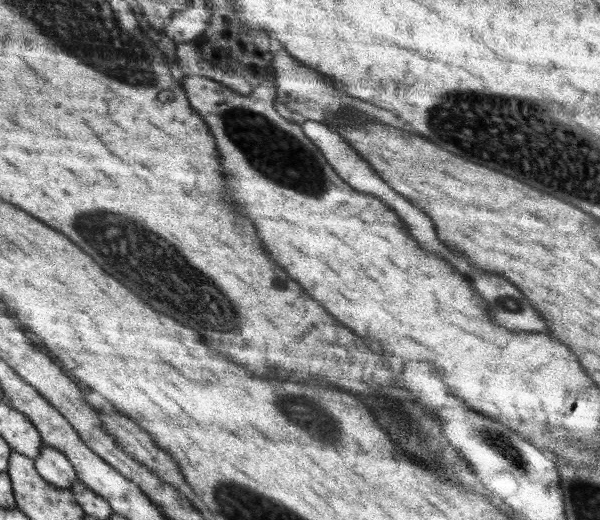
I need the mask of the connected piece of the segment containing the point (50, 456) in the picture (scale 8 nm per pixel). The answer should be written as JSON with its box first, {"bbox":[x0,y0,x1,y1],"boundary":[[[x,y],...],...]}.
{"bbox":[35,446,78,489],"boundary":[[[51,446],[41,448],[39,456],[35,458],[35,467],[49,484],[57,488],[70,489],[78,478],[67,456]]]}

